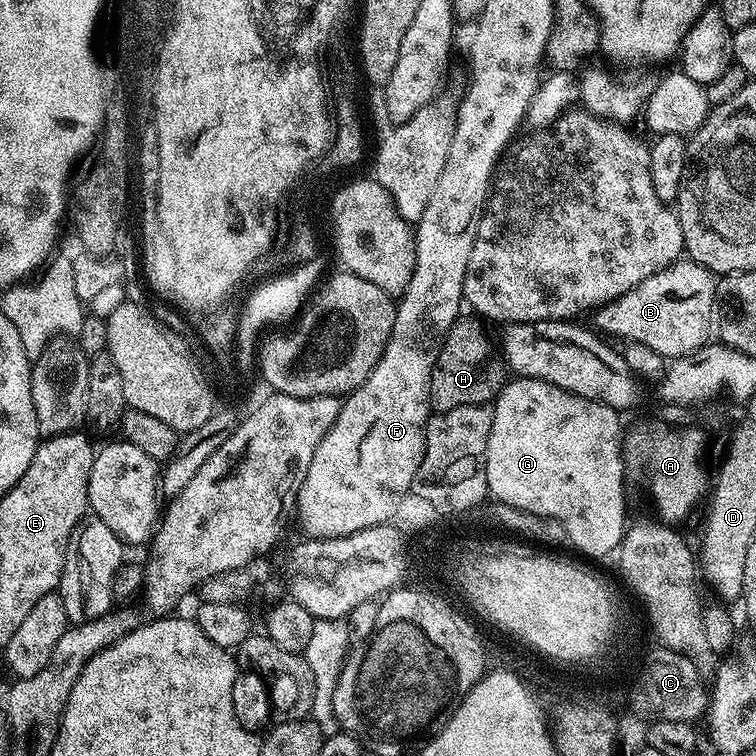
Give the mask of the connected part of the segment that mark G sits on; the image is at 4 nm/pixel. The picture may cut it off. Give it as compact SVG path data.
M512 378L500 389L492 408L492 425L486 450L489 493L501 504L530 514L549 516L564 527L567 543L584 556L608 556L624 539L624 472L621 413L597 400L587 400L545 380Z

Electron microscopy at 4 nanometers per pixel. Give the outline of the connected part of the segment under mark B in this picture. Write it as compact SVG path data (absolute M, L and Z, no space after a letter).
M671 264L670 267L646 278L618 299L595 309L595 327L601 333L609 332L604 333L609 337L621 336L621 341L624 342L642 342L665 358L689 356L709 343L711 336L708 335L711 332L713 335L716 286L717 281L713 273L701 264Z

